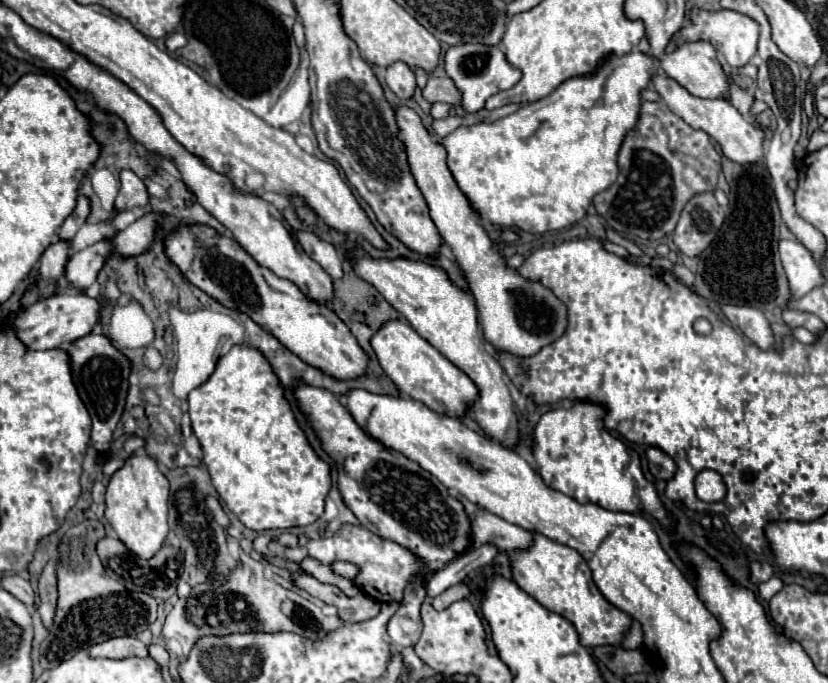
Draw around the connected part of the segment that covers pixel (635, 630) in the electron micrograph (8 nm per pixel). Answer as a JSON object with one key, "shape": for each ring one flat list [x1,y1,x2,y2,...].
{"shape":[[632,621,628,633,624,635,622,643,620,643,624,649,640,649,642,647,642,629,636,621]]}

